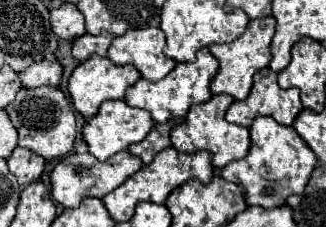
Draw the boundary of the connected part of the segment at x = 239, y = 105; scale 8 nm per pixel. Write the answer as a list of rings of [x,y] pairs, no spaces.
[[[261,69],[255,73],[253,89],[247,99],[233,101],[225,119],[243,127],[251,127],[257,115],[269,115],[281,125],[293,125],[295,117],[303,109],[297,89],[281,89],[277,85],[277,73]]]

